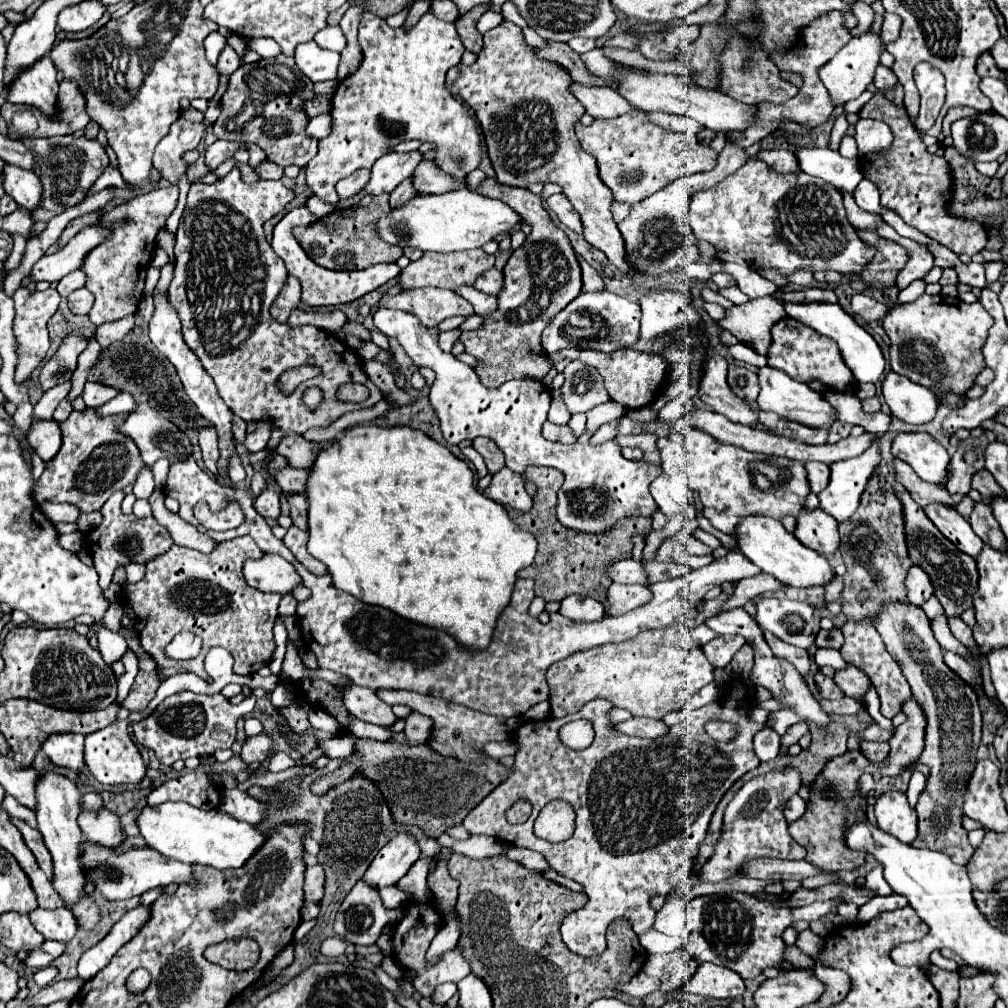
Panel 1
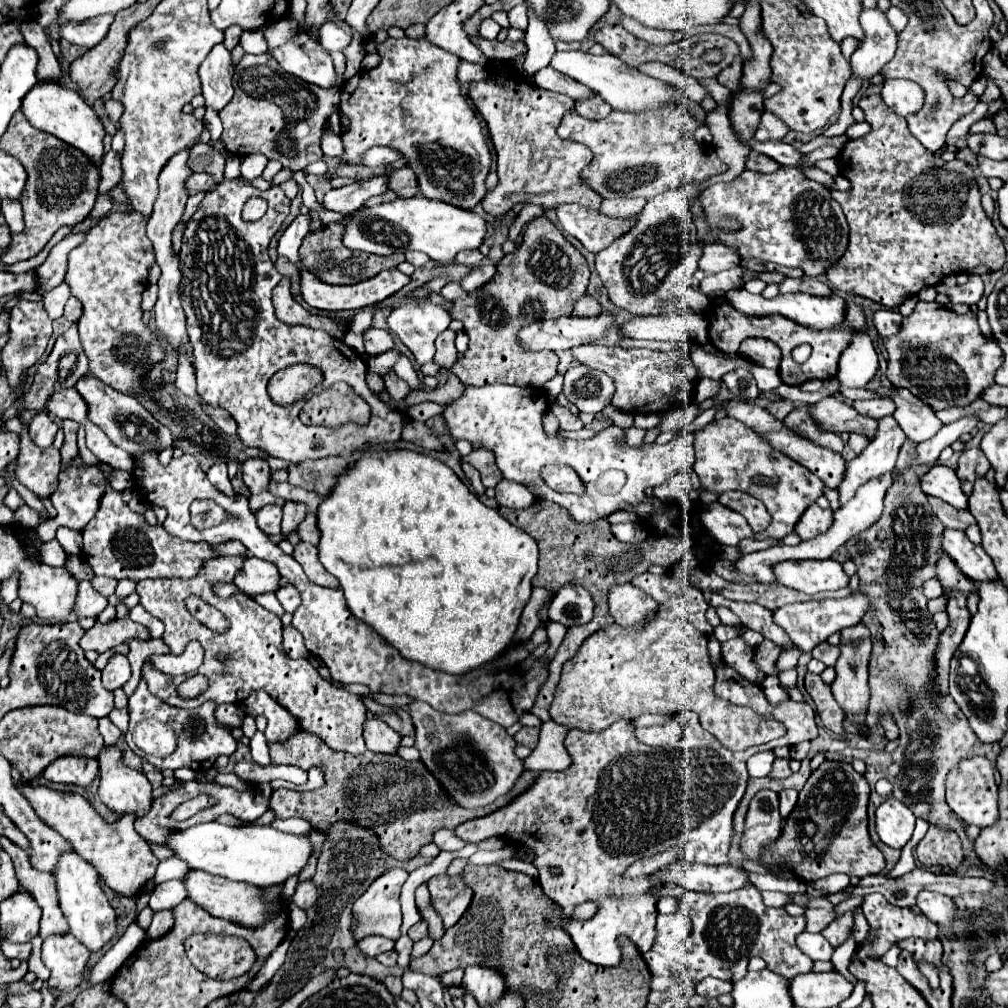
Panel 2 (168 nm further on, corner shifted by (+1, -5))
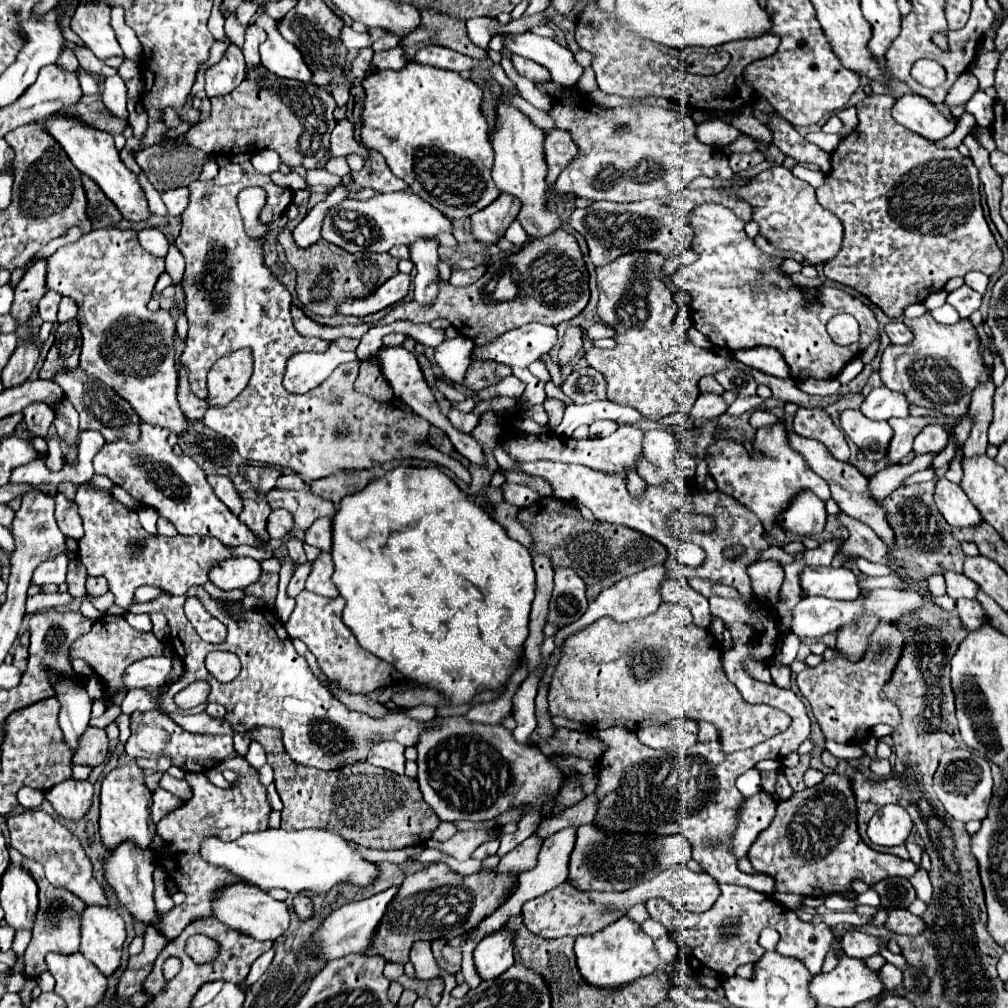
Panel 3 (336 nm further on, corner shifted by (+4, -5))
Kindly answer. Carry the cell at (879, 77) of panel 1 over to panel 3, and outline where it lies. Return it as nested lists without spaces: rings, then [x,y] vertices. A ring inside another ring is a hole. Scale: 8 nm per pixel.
[[[909,92],[895,98],[895,106],[891,114],[901,126],[933,142],[955,130],[955,120],[945,118],[925,96],[919,96],[919,94]]]

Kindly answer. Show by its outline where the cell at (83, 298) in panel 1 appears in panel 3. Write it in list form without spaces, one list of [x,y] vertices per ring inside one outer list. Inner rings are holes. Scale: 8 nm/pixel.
[[[63,298],[59,304],[59,322],[69,322],[77,316],[77,306],[73,298]]]

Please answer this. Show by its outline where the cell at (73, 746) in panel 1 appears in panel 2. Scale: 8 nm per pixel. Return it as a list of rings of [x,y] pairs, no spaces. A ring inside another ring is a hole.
[[[76,756],[58,758],[44,772],[44,778],[50,782],[78,784],[84,788],[90,786],[96,776],[98,776],[98,760],[76,758]]]

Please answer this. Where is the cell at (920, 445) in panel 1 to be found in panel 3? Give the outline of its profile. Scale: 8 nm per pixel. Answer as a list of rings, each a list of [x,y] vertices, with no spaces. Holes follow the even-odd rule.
[[[939,478],[935,484],[935,504],[943,518],[953,526],[973,526],[983,520],[963,488],[947,478]]]

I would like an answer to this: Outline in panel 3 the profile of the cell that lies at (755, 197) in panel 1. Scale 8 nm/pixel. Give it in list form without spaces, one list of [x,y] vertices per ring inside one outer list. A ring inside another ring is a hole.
[[[773,166],[757,174],[751,182],[735,188],[733,194],[751,204],[753,222],[759,224],[759,234],[767,238],[773,248],[781,252],[799,252],[811,266],[825,264],[839,252],[843,240],[841,220],[817,202],[815,188],[795,178],[785,166]]]

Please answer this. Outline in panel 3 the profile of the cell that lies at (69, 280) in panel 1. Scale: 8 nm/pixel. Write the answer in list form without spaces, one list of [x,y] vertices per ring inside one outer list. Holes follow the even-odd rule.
[[[47,290],[47,294],[39,302],[39,316],[45,322],[57,322],[57,308],[61,302],[61,294],[55,290]]]

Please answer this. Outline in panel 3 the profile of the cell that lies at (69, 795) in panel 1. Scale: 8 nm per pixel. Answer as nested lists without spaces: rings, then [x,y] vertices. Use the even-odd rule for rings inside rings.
[[[85,904],[79,912],[81,952],[89,958],[105,976],[109,976],[121,958],[125,942],[123,918],[111,906]]]

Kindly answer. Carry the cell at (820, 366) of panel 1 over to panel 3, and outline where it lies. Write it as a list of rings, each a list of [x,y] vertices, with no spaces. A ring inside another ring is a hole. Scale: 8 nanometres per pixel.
[[[703,204],[689,216],[689,222],[695,228],[691,248],[699,252],[699,260],[691,266],[681,266],[673,276],[673,284],[693,296],[693,326],[715,346],[729,352],[751,346],[773,346],[783,354],[791,378],[803,382],[807,378],[835,378],[845,362],[879,340],[875,314],[859,298],[839,288],[821,286],[819,300],[807,304],[801,296],[801,288],[795,286],[789,276],[779,274],[783,258],[761,254],[753,240],[745,236],[743,222],[729,208]],[[841,312],[853,314],[861,326],[861,338],[851,346],[835,344],[825,330],[829,318]]]

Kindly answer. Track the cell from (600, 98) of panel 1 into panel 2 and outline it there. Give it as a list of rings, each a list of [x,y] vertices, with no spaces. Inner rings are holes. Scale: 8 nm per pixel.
[[[546,66],[542,70],[538,70],[534,74],[534,82],[538,88],[544,88],[544,90],[550,90],[550,92],[560,92],[560,94],[566,94],[570,96],[572,100],[582,100],[582,98],[590,98],[592,90],[582,86],[580,82],[574,82],[570,76]]]

